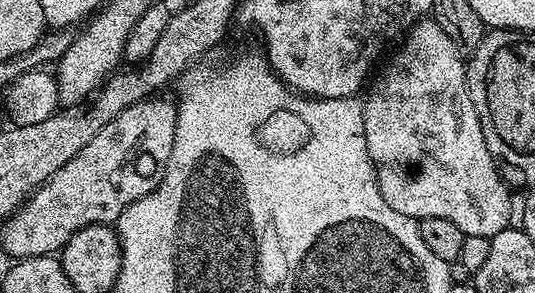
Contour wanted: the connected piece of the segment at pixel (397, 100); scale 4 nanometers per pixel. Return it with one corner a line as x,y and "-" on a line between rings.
432,18
418,20
404,33
400,44
401,49
390,58
381,77
368,85
369,97
363,100
367,154
377,171
377,185
383,194
383,202
387,202
391,210
399,210
399,214
407,214
418,222
423,218
447,218
455,222
455,226
459,226
466,236
492,237
499,234
511,224
508,220
511,189
497,171
491,150
487,150
483,126
471,102
462,49
447,38
443,26
436,24

